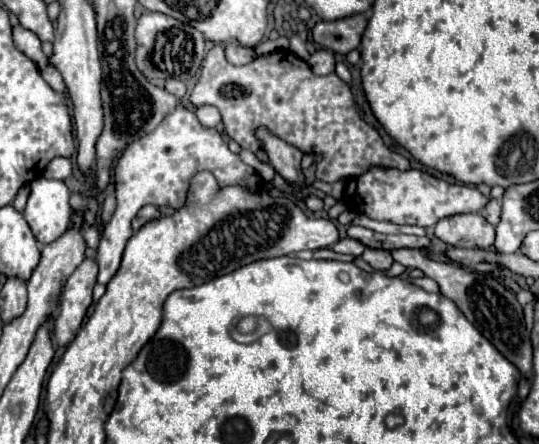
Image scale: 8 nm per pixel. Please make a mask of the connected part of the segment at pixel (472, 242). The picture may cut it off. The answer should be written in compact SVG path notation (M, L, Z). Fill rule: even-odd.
M454 214L434 226L434 234L456 248L488 248L494 244L494 226L482 214Z

